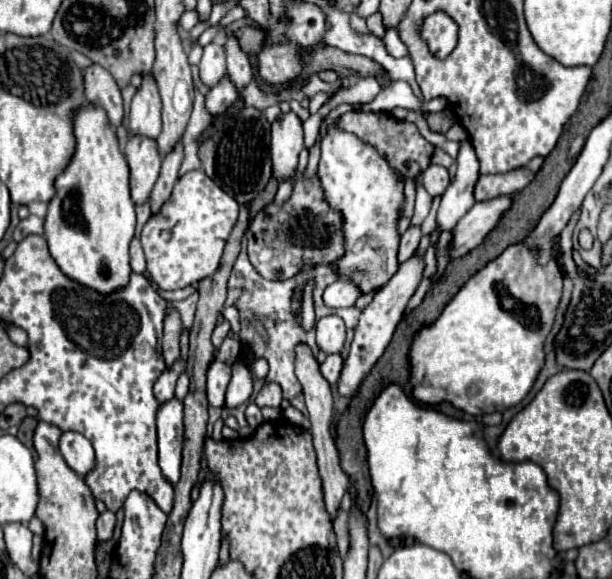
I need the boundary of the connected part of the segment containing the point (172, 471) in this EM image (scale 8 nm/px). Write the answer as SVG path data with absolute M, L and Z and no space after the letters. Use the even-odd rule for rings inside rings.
M173 398L157 412L157 438L159 438L159 468L167 482L173 486L181 476L181 446L183 446L183 404Z

